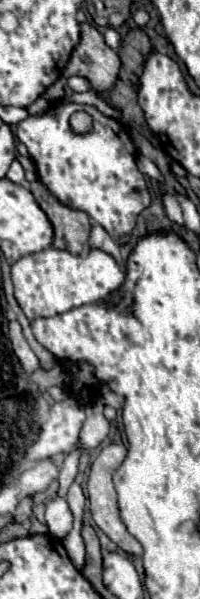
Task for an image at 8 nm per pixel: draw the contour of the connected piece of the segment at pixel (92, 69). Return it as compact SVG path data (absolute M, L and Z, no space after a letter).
M82 24L80 44L74 48L64 76L86 76L92 88L96 88L98 92L106 92L114 88L118 72L118 54L106 46L102 34L94 26Z

